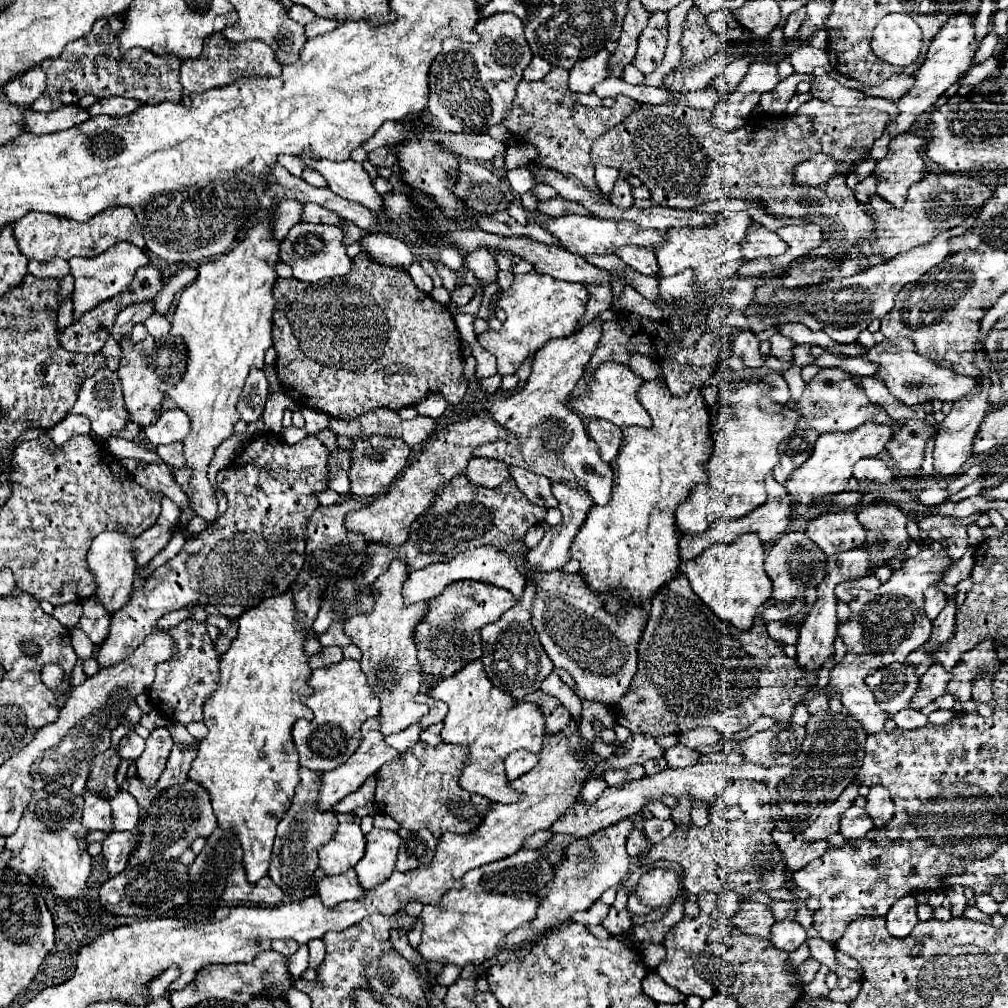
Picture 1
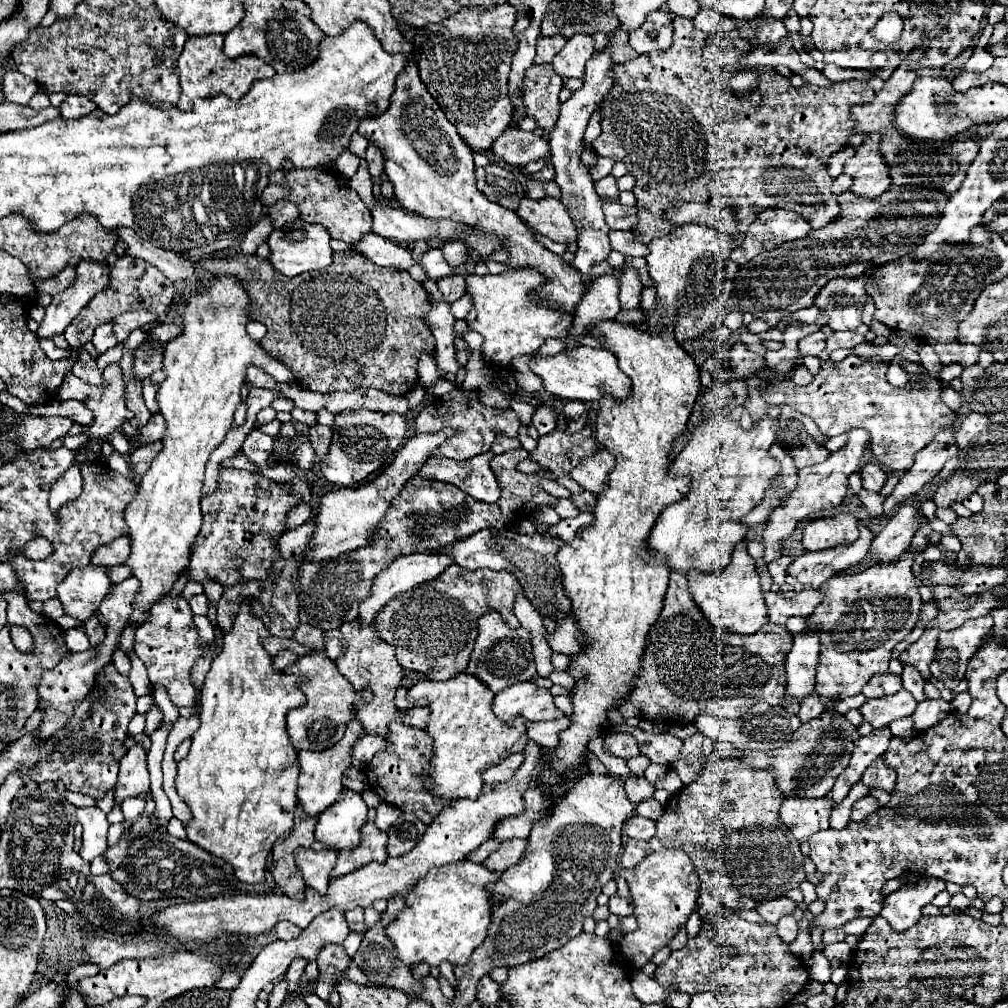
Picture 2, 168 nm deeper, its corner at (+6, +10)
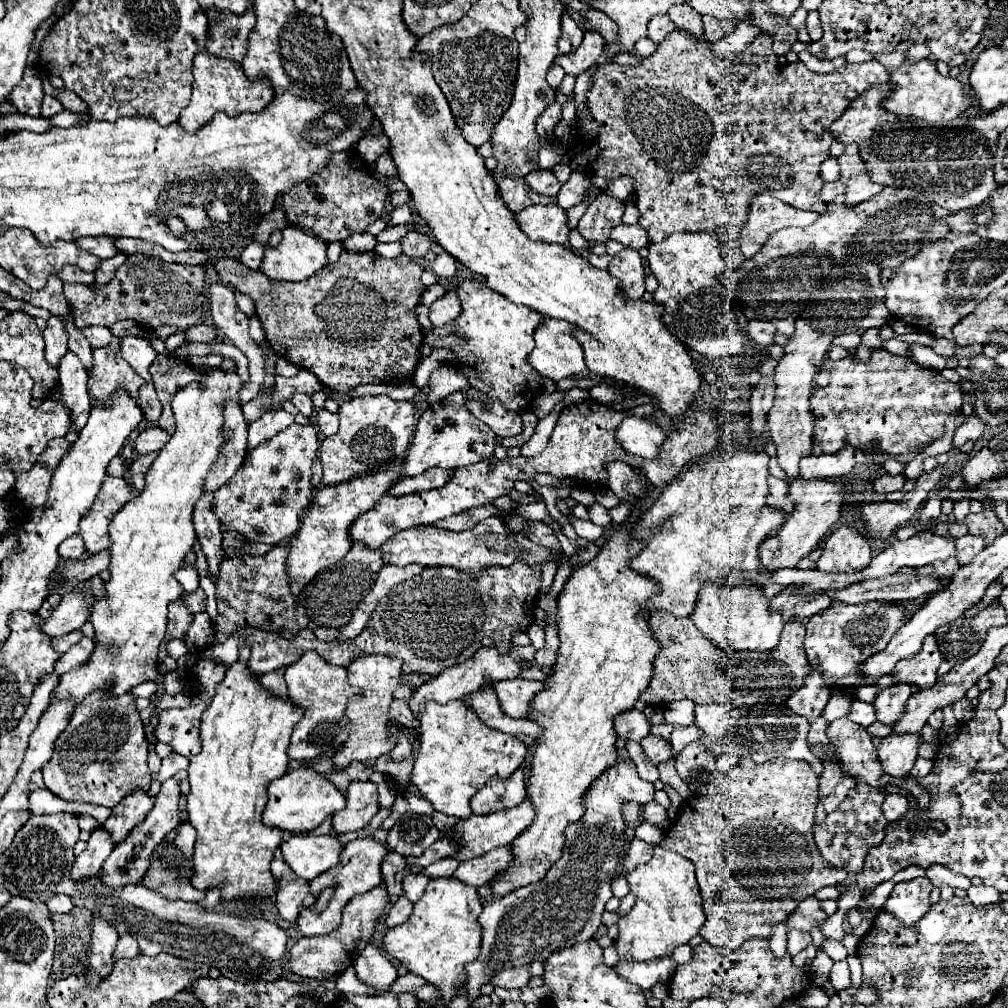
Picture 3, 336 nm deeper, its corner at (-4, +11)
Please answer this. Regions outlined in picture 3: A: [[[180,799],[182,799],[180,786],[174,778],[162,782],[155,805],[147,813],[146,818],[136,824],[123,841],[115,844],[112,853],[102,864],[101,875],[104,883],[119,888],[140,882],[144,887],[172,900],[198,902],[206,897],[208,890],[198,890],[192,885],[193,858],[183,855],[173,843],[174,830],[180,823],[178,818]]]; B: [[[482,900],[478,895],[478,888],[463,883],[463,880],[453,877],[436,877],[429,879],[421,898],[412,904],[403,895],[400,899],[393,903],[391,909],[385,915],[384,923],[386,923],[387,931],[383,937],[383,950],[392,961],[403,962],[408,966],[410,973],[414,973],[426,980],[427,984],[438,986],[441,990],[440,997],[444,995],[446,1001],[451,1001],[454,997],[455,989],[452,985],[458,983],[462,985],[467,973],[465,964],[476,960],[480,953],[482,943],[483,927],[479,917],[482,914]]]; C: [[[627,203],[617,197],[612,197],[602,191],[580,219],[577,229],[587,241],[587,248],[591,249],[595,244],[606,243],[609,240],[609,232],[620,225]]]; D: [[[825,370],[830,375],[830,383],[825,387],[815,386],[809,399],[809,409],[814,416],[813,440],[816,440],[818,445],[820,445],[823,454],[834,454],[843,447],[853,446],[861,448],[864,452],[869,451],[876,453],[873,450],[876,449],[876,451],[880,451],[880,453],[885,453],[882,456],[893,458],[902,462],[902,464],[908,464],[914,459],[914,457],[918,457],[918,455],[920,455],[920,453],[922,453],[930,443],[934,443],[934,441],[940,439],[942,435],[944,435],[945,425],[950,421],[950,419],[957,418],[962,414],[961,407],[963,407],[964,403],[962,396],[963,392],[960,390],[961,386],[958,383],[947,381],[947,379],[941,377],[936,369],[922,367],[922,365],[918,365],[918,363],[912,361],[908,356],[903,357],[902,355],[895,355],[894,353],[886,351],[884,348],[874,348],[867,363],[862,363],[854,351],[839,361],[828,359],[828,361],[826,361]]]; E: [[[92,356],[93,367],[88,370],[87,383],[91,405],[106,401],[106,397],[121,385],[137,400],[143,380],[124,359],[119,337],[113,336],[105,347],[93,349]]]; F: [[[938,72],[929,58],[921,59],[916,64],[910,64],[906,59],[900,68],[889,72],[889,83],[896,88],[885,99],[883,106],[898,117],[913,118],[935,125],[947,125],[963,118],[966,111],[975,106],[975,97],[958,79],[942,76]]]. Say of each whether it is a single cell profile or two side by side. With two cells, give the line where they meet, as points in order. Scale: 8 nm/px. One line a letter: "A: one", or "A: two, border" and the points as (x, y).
A: two, border (173, 832), (169, 831), (154, 848), (148, 858), (147, 869), (139, 881)
B: two, border (413, 904), (409, 917), (388, 930)
C: one
D: one
E: one
F: one

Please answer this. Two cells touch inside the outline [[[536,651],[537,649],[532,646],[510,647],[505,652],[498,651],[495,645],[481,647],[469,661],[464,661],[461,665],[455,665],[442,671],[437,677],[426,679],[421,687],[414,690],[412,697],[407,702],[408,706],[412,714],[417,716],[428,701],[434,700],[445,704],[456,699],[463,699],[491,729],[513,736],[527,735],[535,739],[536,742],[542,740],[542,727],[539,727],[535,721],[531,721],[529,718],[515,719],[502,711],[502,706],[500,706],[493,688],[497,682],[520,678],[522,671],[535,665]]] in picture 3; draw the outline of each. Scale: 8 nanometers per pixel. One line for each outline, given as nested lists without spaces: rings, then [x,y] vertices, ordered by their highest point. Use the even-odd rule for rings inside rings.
[[[495,645],[481,647],[469,661],[442,671],[437,677],[426,679],[421,687],[414,690],[412,697],[407,702],[408,706],[412,714],[417,716],[428,701],[434,700],[445,704],[456,699],[463,699],[466,695],[479,694],[487,687],[495,686],[497,682],[520,678],[522,671],[535,665],[536,651],[537,649],[532,646],[510,647],[505,652],[498,651]]]
[[[493,686],[487,687],[479,694],[466,695],[463,700],[476,711],[480,719],[483,719],[491,729],[513,736],[527,735],[535,739],[536,742],[543,739],[542,727],[539,727],[535,721],[531,721],[529,718],[515,719],[515,717],[509,717],[502,711]]]

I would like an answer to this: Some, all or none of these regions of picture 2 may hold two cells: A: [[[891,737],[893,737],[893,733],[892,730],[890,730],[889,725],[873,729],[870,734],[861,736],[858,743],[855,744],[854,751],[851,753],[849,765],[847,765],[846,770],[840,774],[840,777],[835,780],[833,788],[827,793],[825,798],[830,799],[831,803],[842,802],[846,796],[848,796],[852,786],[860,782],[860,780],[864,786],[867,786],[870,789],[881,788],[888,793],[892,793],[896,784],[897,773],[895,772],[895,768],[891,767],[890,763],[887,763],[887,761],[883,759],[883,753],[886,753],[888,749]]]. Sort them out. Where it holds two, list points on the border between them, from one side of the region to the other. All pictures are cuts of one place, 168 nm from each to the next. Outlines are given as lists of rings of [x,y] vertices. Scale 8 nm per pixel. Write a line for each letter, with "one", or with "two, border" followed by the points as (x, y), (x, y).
A: two, border (882, 755), (877, 757), (862, 772), (861, 779)

